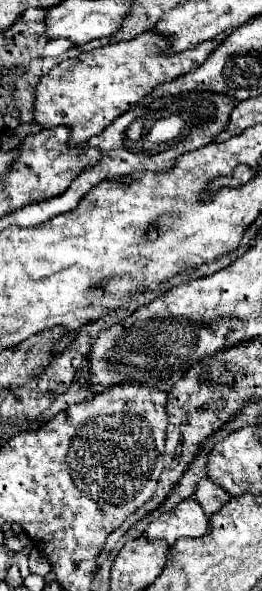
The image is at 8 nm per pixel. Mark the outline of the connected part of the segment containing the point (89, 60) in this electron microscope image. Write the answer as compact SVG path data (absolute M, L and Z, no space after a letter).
M231 30L181 54L171 54L169 44L159 34L145 32L133 40L107 44L103 48L83 52L79 58L65 60L39 80L35 90L33 120L43 130L67 126L69 146L81 146L89 136L103 132L117 116L141 102L149 90L201 66L209 52L213 52L229 32Z

